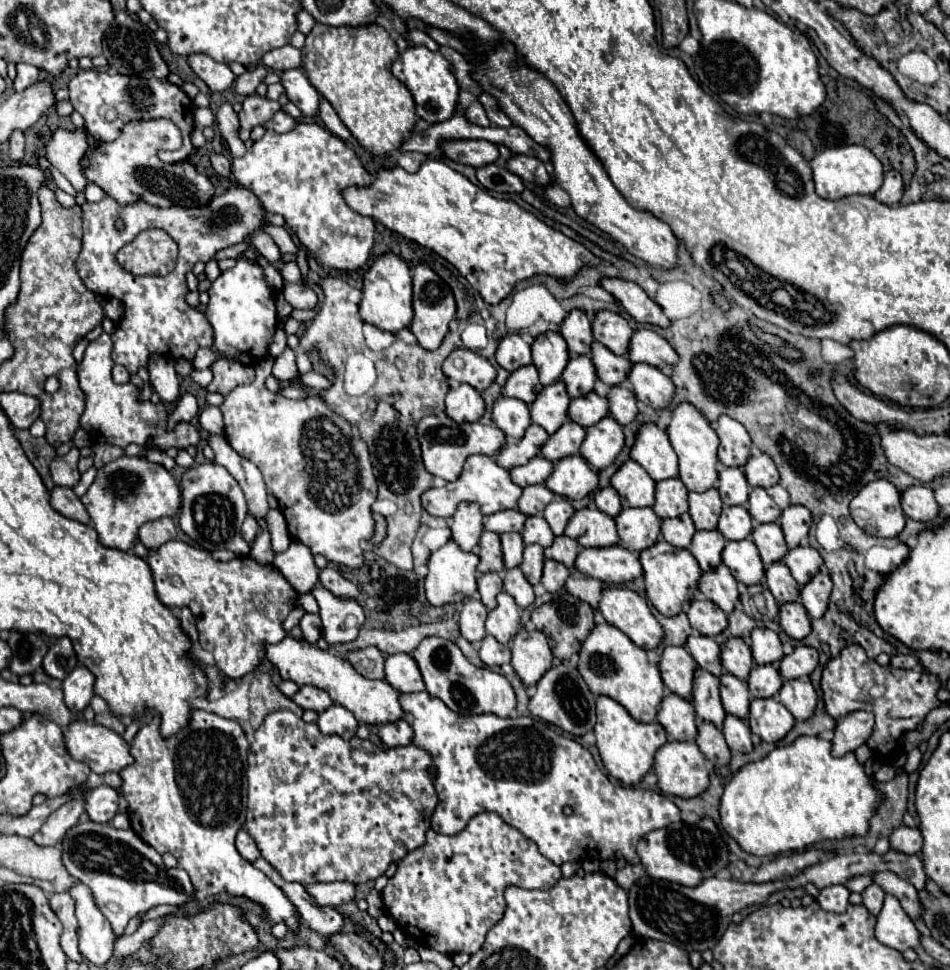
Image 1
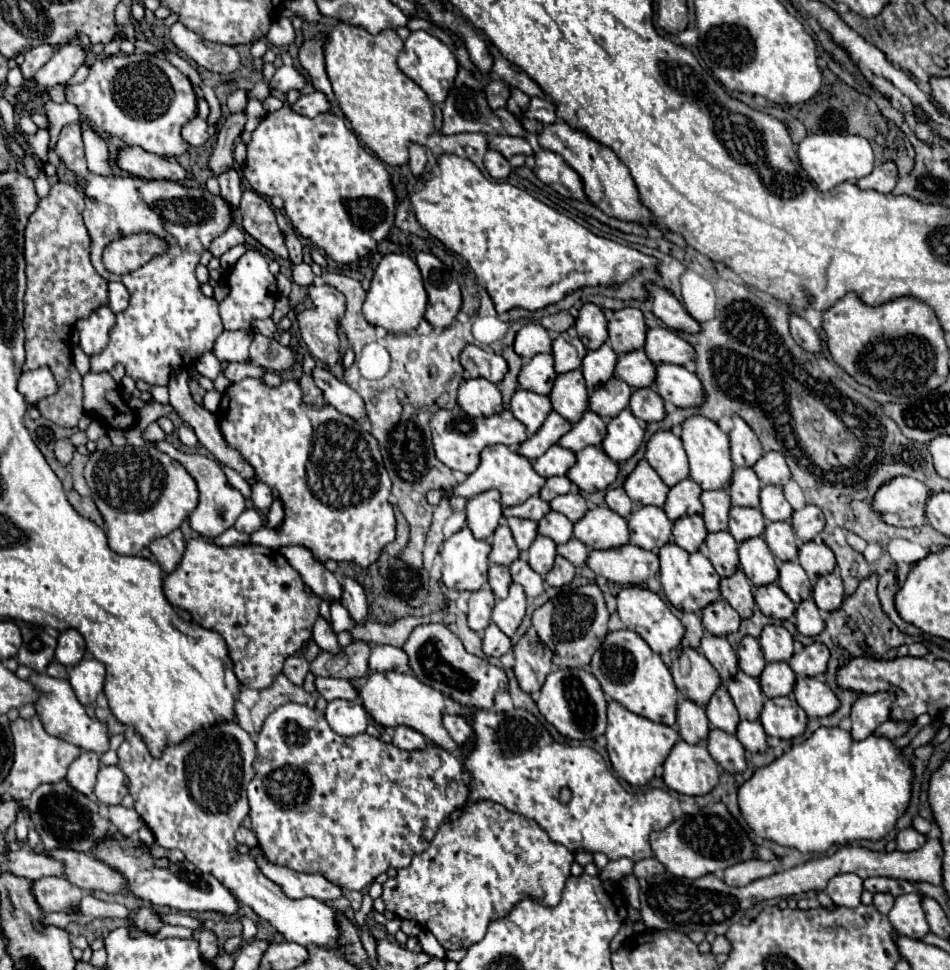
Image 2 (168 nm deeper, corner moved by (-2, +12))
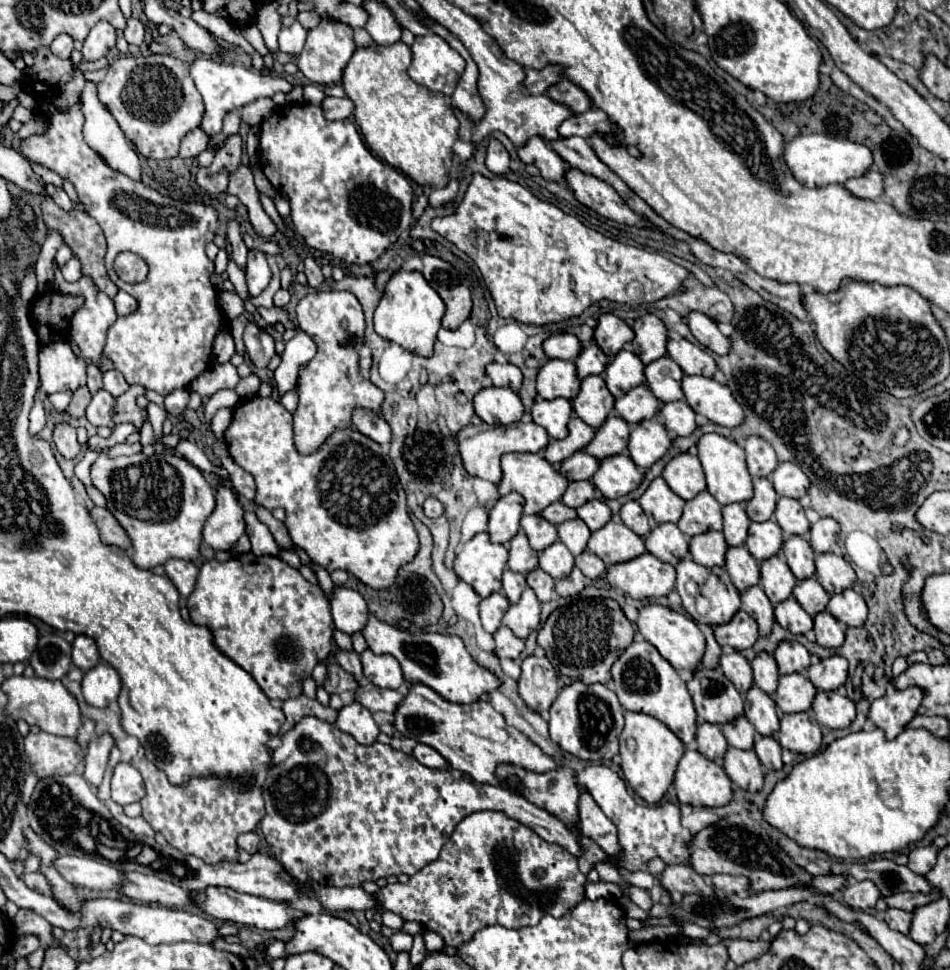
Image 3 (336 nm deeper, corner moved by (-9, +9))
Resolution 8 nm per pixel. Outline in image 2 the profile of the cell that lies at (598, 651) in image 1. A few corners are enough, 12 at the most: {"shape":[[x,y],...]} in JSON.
{"shape":[[610,632],[590,670],[604,694],[676,726],[672,674],[636,632]]}

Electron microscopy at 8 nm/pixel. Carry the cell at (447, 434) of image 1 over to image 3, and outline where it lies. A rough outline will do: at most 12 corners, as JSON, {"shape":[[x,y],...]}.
{"shape":[[531,423],[459,429],[469,475],[499,481],[503,453],[539,453],[549,443]]}

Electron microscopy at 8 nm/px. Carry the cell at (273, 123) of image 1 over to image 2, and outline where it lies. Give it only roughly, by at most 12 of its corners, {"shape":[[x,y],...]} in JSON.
{"shape":[[322,92],[302,96],[292,110],[314,118],[330,110]]}

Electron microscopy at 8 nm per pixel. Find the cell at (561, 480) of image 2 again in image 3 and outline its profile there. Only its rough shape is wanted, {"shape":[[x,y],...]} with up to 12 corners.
{"shape":[[571,481],[561,497],[567,507],[581,507],[595,497],[591,481]]}

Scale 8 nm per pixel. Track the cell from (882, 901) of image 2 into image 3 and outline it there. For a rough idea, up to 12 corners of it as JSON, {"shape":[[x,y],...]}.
{"shape":[[889,907],[885,923],[901,933],[909,931],[911,913]]}

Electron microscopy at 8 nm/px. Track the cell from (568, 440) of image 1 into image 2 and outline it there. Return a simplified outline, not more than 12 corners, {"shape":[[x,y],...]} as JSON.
{"shape":[[588,410],[572,430],[560,438],[560,446],[580,452],[600,446],[606,422]]}

